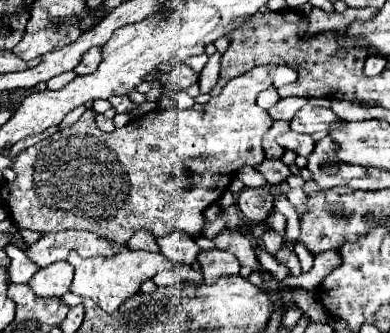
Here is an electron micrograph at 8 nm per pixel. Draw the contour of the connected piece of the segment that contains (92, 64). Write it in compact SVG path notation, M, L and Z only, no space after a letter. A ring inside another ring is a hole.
M93 47L89 49L83 59L79 61L79 65L73 69L77 75L87 75L87 73L93 73L101 63L101 47Z

